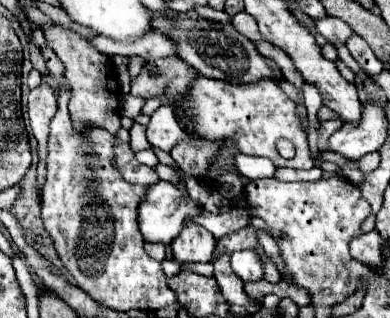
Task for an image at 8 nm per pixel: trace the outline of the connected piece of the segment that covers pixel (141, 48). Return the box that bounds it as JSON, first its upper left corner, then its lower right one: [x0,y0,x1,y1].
[90,32,178,62]

